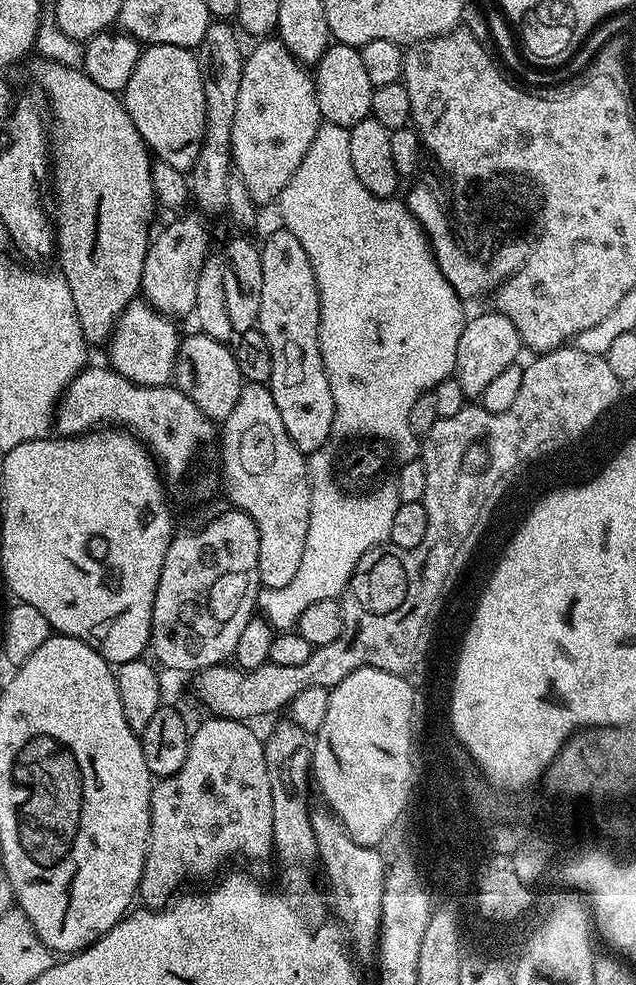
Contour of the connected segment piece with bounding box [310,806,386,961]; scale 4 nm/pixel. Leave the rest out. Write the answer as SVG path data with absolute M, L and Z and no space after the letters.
M319 806L320 808L313 807L310 811L310 826L314 830L314 842L316 843L316 854L318 857L318 864L321 864L324 867L324 876L328 879L328 888L332 891L332 900L330 896L330 908L334 913L337 921L342 925L347 939L350 941L350 948L353 953L361 961L373 959L374 949L377 947L378 941L380 939L380 919L382 918L382 890L384 889L384 873L386 871L386 859L384 860L384 856L380 853L381 849L379 847L375 848L367 848L366 846L362 846L358 842L354 842L354 838L350 838L350 834L346 830L344 826L342 826L342 822L339 820L337 816L334 815L331 808L327 806Z

